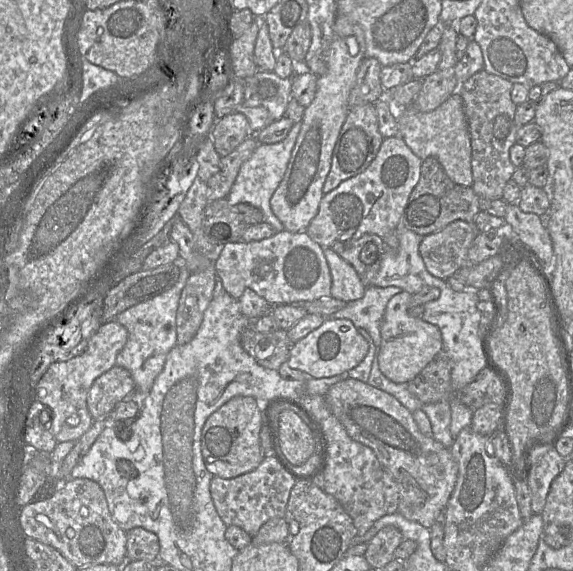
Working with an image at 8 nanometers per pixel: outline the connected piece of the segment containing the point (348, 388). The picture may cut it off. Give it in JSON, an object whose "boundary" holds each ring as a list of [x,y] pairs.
{"boundary":[[[347,378],[331,386],[324,396],[331,412],[342,423],[348,435],[371,448],[383,469],[392,475],[399,489],[398,512],[406,519],[430,529],[437,515],[446,508],[458,478],[458,464],[450,448],[422,434],[412,412],[394,396],[367,382]]]}

